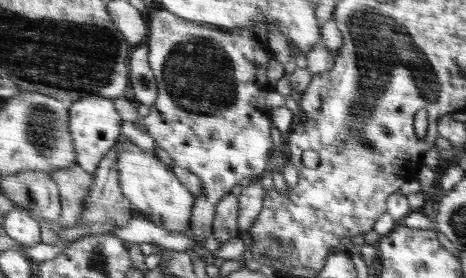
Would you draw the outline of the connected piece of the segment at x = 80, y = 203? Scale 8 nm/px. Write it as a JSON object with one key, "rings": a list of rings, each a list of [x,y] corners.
{"rings":[[[79,164],[75,167],[69,167],[68,169],[61,169],[60,171],[51,171],[50,178],[57,184],[60,193],[60,203],[61,203],[61,214],[56,220],[64,228],[74,226],[77,219],[81,216],[84,211],[84,200],[89,194],[89,188],[95,180],[95,174],[92,172],[89,174],[85,172]]]}

